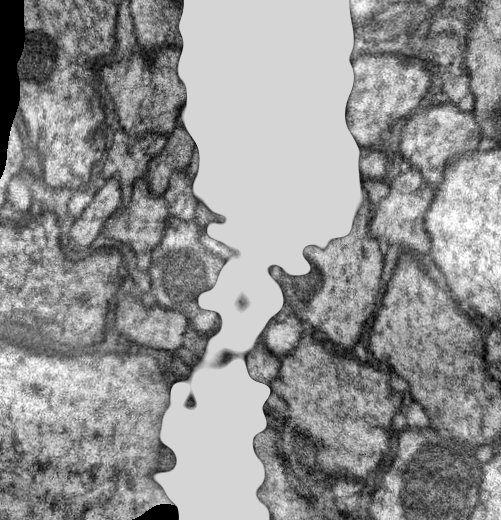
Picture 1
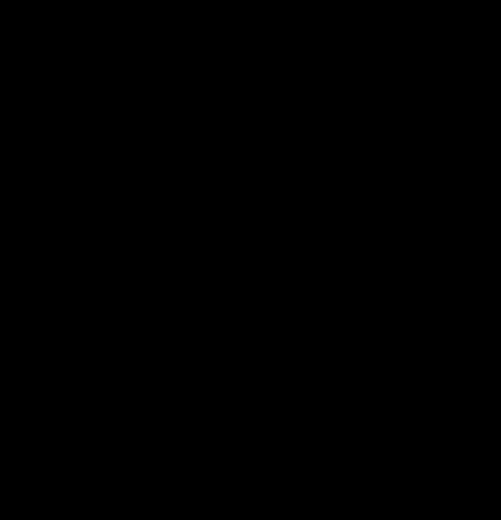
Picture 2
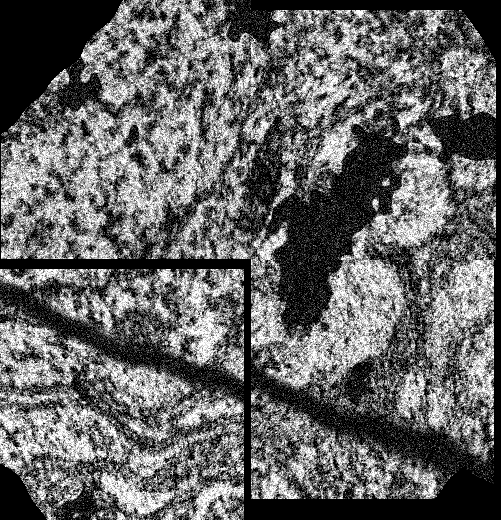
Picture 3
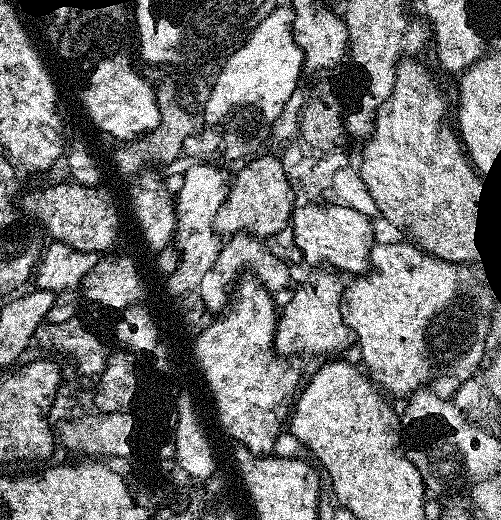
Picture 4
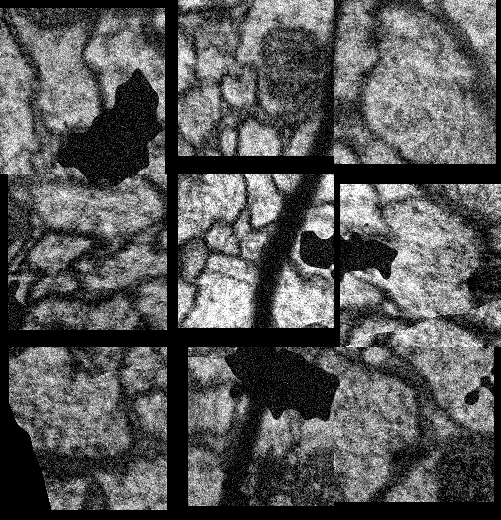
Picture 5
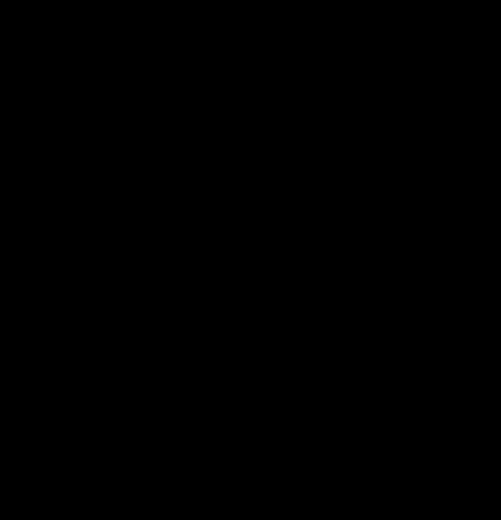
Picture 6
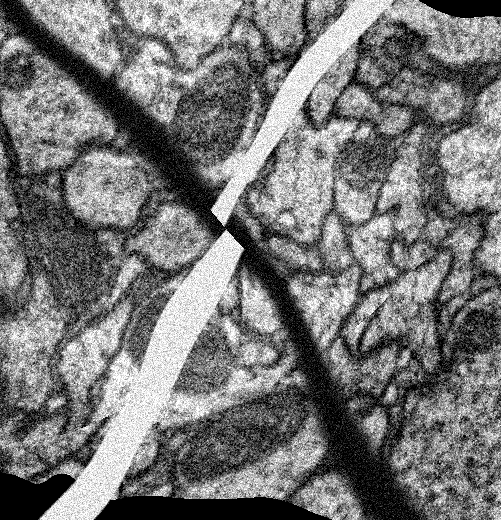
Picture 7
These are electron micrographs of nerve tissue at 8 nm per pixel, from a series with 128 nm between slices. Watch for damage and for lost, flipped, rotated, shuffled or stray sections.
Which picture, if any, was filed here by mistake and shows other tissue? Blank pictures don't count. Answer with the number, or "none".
3

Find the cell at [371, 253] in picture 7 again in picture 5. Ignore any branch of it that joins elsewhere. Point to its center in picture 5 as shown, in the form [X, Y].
[134, 267]

